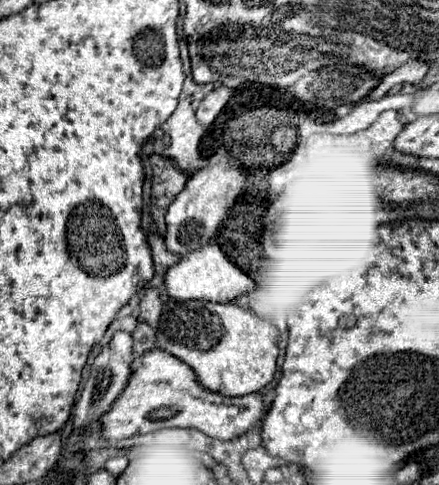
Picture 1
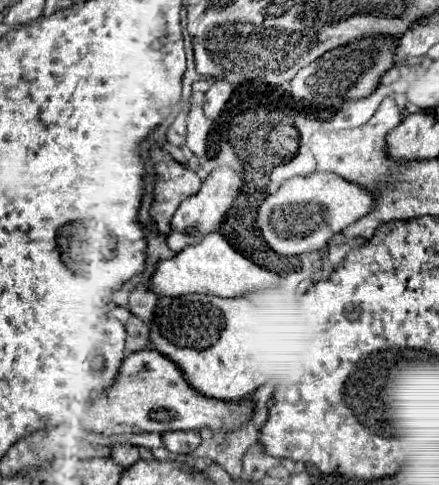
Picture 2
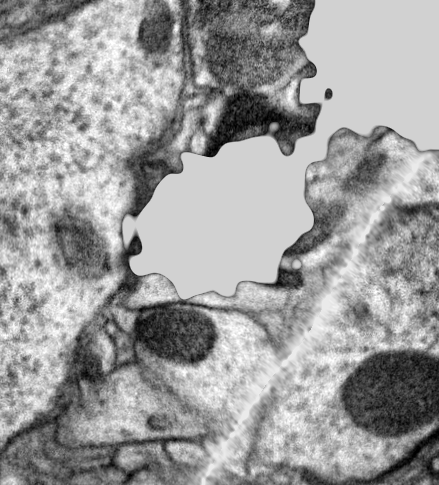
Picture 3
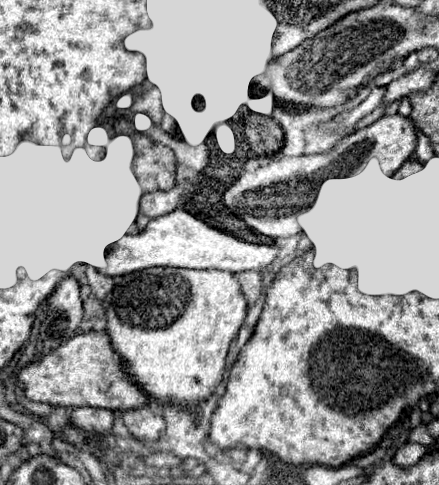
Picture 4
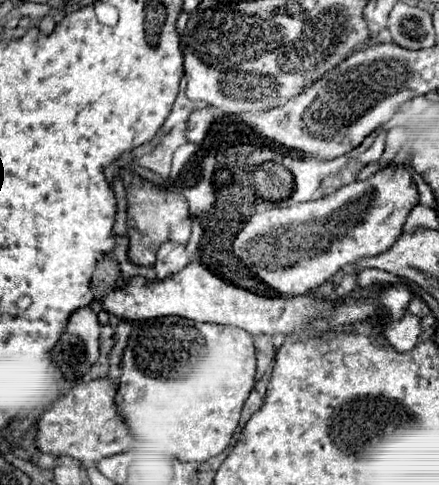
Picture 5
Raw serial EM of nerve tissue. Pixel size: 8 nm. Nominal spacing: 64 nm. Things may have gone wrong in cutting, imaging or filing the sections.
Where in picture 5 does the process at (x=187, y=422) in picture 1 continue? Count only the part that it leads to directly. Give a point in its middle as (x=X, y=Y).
(x=85, y=424)

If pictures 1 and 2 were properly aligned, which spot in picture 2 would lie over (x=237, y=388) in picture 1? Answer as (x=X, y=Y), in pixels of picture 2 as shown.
(x=242, y=384)

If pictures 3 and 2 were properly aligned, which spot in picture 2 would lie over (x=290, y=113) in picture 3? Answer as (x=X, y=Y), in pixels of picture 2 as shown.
(x=296, y=102)

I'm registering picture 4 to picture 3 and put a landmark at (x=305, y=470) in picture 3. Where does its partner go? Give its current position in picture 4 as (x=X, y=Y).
(x=265, y=448)

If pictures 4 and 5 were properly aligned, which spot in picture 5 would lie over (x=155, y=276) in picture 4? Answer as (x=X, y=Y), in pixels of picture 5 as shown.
(x=173, y=328)

